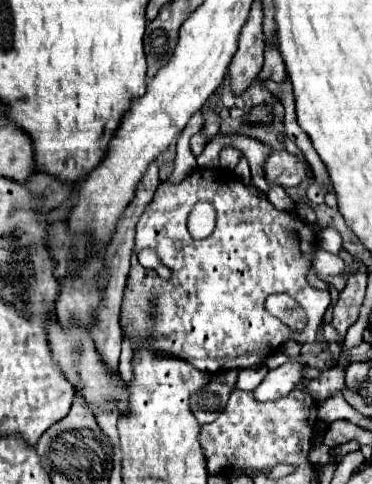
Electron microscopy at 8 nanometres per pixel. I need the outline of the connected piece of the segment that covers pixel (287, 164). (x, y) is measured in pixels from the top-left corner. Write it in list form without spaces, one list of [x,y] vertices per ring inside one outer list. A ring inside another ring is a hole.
[[[271,151],[265,161],[265,179],[269,185],[295,187],[307,175],[307,165],[287,151]]]

